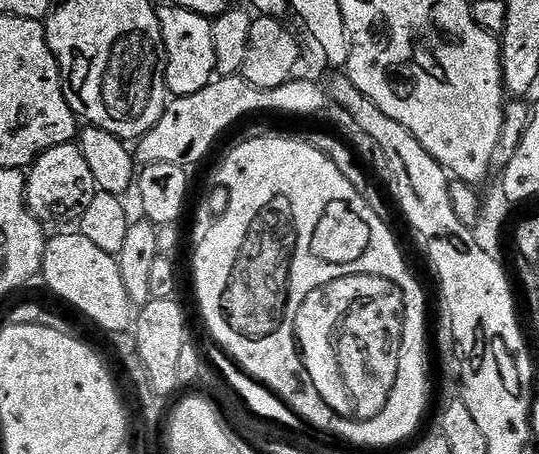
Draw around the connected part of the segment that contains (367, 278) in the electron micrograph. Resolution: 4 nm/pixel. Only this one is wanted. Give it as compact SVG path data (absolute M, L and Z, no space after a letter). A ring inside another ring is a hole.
M352 273L346 277L330 279L325 285L316 286L311 295L305 296L295 315L295 335L303 367L311 375L322 399L340 417L348 421L370 421L387 407L387 399L395 387L401 358L401 336L405 304L401 286L379 275Z

